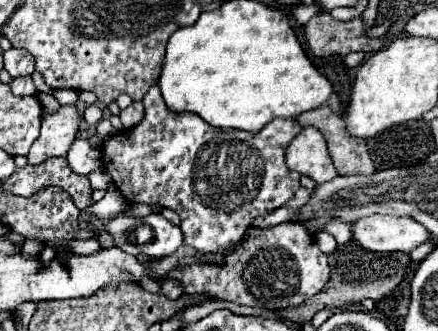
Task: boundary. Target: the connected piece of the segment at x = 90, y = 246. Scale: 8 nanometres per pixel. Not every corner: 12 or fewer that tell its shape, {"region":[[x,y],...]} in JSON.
{"region":[[96,237],[88,241],[71,241],[66,249],[78,255],[102,251]]}

